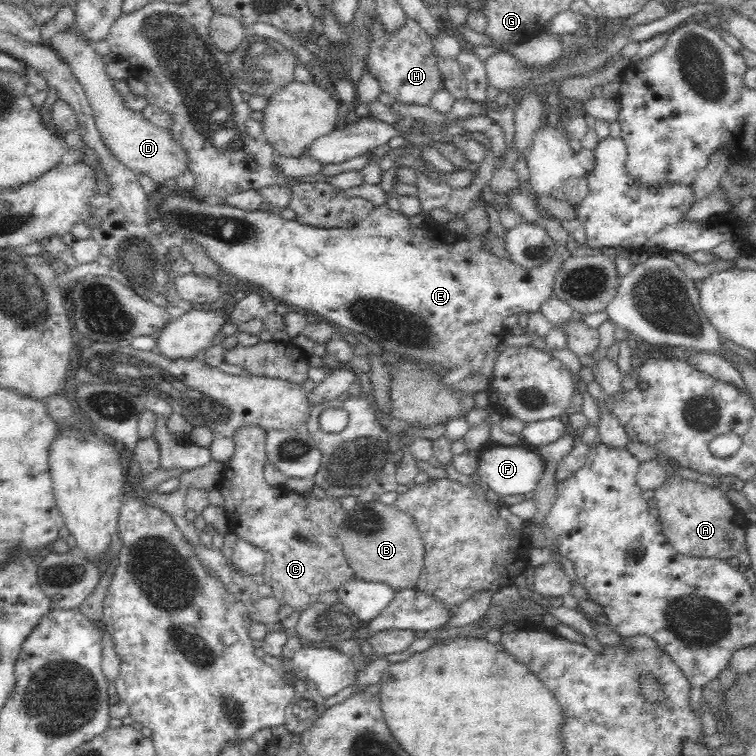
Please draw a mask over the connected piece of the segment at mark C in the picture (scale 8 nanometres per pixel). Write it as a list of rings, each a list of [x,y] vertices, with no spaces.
[[[252,424],[240,426],[233,432],[236,450],[228,462],[216,487],[225,500],[225,513],[228,515],[229,532],[238,538],[251,542],[265,554],[265,567],[262,572],[265,584],[272,587],[272,596],[282,605],[288,604],[294,611],[304,612],[319,601],[322,592],[337,592],[344,584],[358,579],[348,564],[347,556],[338,536],[338,528],[344,522],[347,510],[342,507],[341,498],[317,498],[312,493],[298,495],[289,488],[275,488],[264,479],[264,462],[267,460],[267,431]]]

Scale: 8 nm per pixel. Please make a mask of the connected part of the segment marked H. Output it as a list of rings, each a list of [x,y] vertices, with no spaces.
[[[408,18],[395,33],[386,35],[382,23],[376,19],[371,24],[369,39],[367,71],[378,79],[381,92],[390,94],[400,103],[424,106],[430,104],[435,92],[445,89],[442,73],[432,53],[432,41],[427,31],[418,25],[418,21]]]

